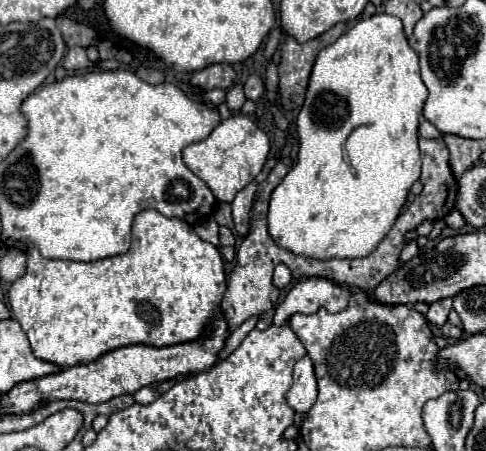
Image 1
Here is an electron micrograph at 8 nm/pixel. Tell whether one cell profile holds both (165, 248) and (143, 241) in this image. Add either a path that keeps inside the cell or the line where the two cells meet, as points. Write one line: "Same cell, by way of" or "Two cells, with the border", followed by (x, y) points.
Same cell, by way of (147, 254)

